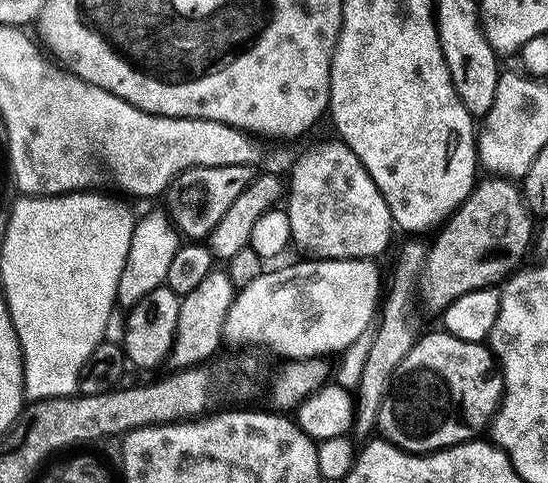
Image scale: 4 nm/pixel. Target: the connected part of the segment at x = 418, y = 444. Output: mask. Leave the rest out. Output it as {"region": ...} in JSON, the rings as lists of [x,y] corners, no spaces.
{"region":[[[447,333],[423,334],[400,369],[396,369],[390,392],[384,397],[384,405],[380,409],[377,434],[410,455],[447,451],[449,447],[459,447],[461,443],[472,443],[485,436],[482,434],[491,430],[504,396],[506,382],[502,379],[502,368],[485,342],[462,341]]]}

